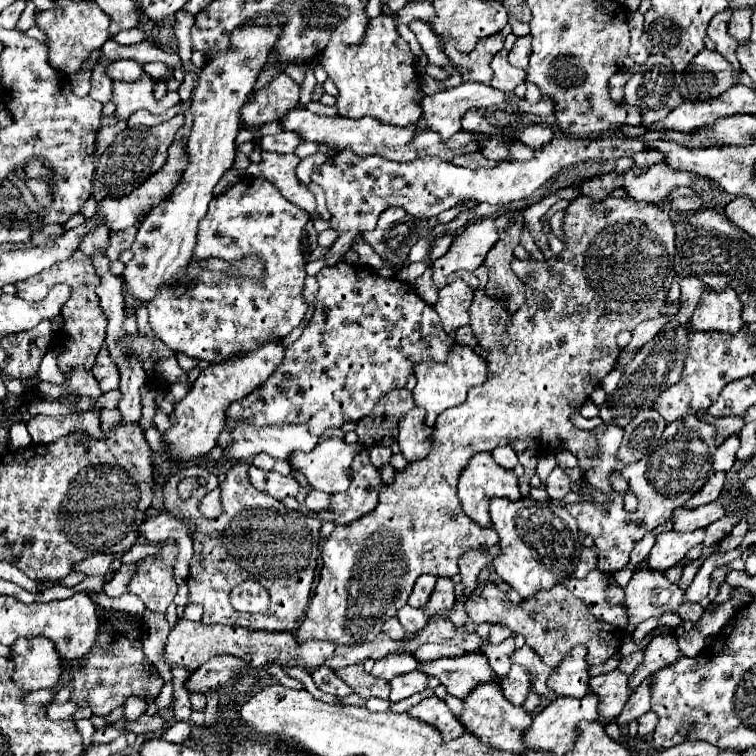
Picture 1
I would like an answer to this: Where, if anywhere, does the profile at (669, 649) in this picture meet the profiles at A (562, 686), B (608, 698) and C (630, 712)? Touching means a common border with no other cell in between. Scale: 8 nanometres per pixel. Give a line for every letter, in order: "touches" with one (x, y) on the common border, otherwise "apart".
A: apart
B: touches (629, 683)
C: touches (642, 682)

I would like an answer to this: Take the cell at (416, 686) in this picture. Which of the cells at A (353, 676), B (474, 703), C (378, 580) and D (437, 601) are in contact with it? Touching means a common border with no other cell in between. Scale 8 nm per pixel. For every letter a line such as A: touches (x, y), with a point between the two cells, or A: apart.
A: touches (389, 691)
B: apart
C: apart
D: apart

